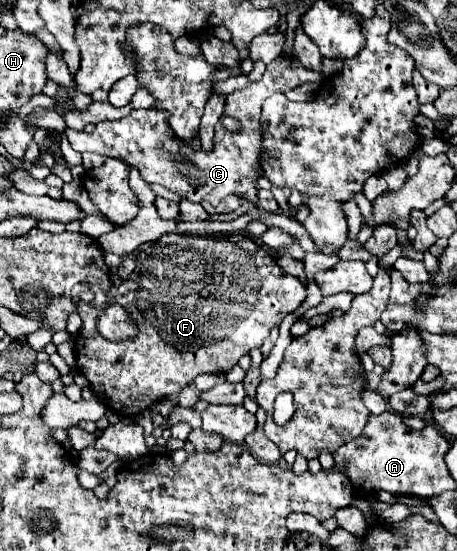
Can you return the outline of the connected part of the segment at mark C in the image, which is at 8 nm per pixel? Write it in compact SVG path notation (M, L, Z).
M283 54L275 58L271 64L267 64L265 74L245 86L243 90L235 90L227 94L225 100L225 116L231 116L239 122L239 130L231 132L223 124L215 126L215 148L211 154L193 152L189 146L179 146L171 134L167 134L167 126L163 126L163 114L159 110L133 110L129 116L113 122L97 122L95 130L91 134L77 132L71 128L65 128L65 136L69 144L77 152L97 152L111 158L125 158L131 166L135 166L141 172L141 178L145 182L163 184L165 188L177 192L179 196L201 202L209 200L213 206L221 202L221 198L229 194L237 194L243 200L257 204L257 180L263 176L263 126L261 126L261 104L273 94L273 92L289 92L295 86L301 86L305 82L319 84L321 76L309 68L305 68L295 56Z

